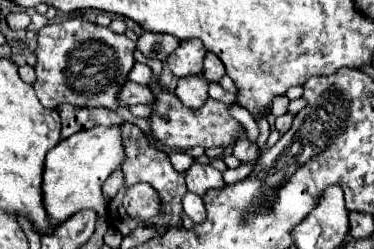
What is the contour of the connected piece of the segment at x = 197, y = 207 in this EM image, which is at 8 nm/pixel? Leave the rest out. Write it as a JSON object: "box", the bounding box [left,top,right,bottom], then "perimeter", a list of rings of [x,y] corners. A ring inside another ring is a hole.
{"box":[183,192,207,224],"perimeter":[[[187,192],[183,198],[183,210],[195,224],[203,224],[207,220],[207,210],[205,210],[203,198],[199,198],[191,192]]]}

